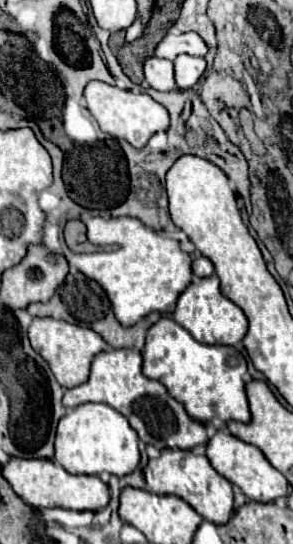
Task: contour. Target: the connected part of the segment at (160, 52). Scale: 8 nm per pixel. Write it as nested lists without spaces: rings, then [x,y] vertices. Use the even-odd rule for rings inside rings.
[[[183,32],[183,34],[167,34],[159,46],[155,48],[157,58],[167,58],[175,60],[179,54],[191,54],[191,56],[205,56],[207,54],[207,44],[203,38],[195,32]]]

